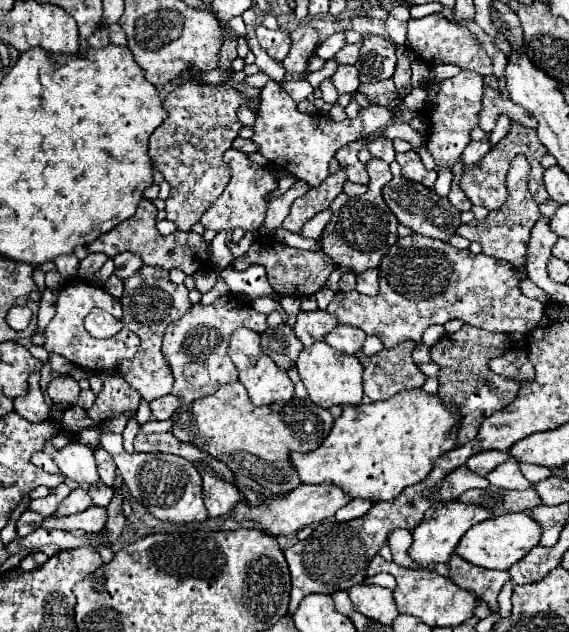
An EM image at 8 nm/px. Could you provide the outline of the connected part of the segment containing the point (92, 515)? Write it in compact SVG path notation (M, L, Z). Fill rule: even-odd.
M92 505L90 509L86 509L78 515L68 515L68 517L60 517L60 519L48 517L48 519L44 519L42 527L64 529L64 531L82 529L86 533L96 533L96 531L102 531L104 525L106 525L106 509Z

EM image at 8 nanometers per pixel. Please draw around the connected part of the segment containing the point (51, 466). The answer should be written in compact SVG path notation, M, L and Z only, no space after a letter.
M38 451L38 453L34 453L30 461L32 461L36 467L44 469L44 471L50 471L50 473L58 473L58 467L56 467L56 463L54 463L54 461L52 461L52 457L50 457L50 455L46 455L44 451Z

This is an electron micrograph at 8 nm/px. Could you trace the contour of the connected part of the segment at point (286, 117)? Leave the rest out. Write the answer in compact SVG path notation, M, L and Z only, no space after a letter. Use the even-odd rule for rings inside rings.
M268 81L260 93L260 109L258 109L258 119L254 123L254 141L260 147L260 155L264 155L268 161L276 163L284 171L296 175L298 179L310 183L310 185L320 185L328 177L328 163L336 155L340 147L344 147L350 141L356 141L360 137L366 137L374 131L382 131L384 137L400 137L408 141L414 149L420 149L426 145L424 137L412 129L408 123L392 119L390 109L384 107L366 107L358 113L356 119L346 119L342 123L336 123L328 117L318 117L318 115L306 115L300 113L296 107L296 101L286 93L282 83L278 81Z

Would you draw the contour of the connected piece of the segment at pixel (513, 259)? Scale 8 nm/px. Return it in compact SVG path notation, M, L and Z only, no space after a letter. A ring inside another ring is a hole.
M516 157L512 161L512 169L508 171L508 199L502 207L494 209L488 213L486 219L478 221L470 221L468 225L460 225L458 227L458 235L466 237L468 241L476 241L482 245L484 253L496 259L504 259L508 261L512 267L524 267L526 263L526 249L528 249L528 241L530 241L530 229L534 227L536 219L540 217L538 211L538 203L534 201L534 197L528 191L526 185L526 177L529 177L530 164L526 157Z

